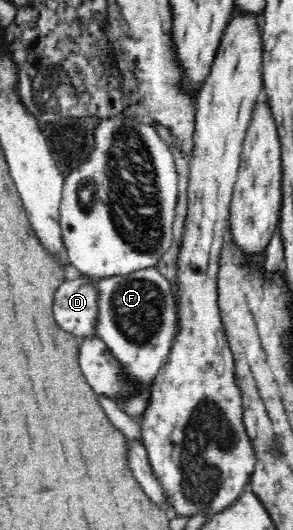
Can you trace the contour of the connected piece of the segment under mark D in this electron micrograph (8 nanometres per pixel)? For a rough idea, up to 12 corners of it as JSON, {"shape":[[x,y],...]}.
{"shape":[[96,278],[64,282],[54,298],[58,324],[96,337]]}

